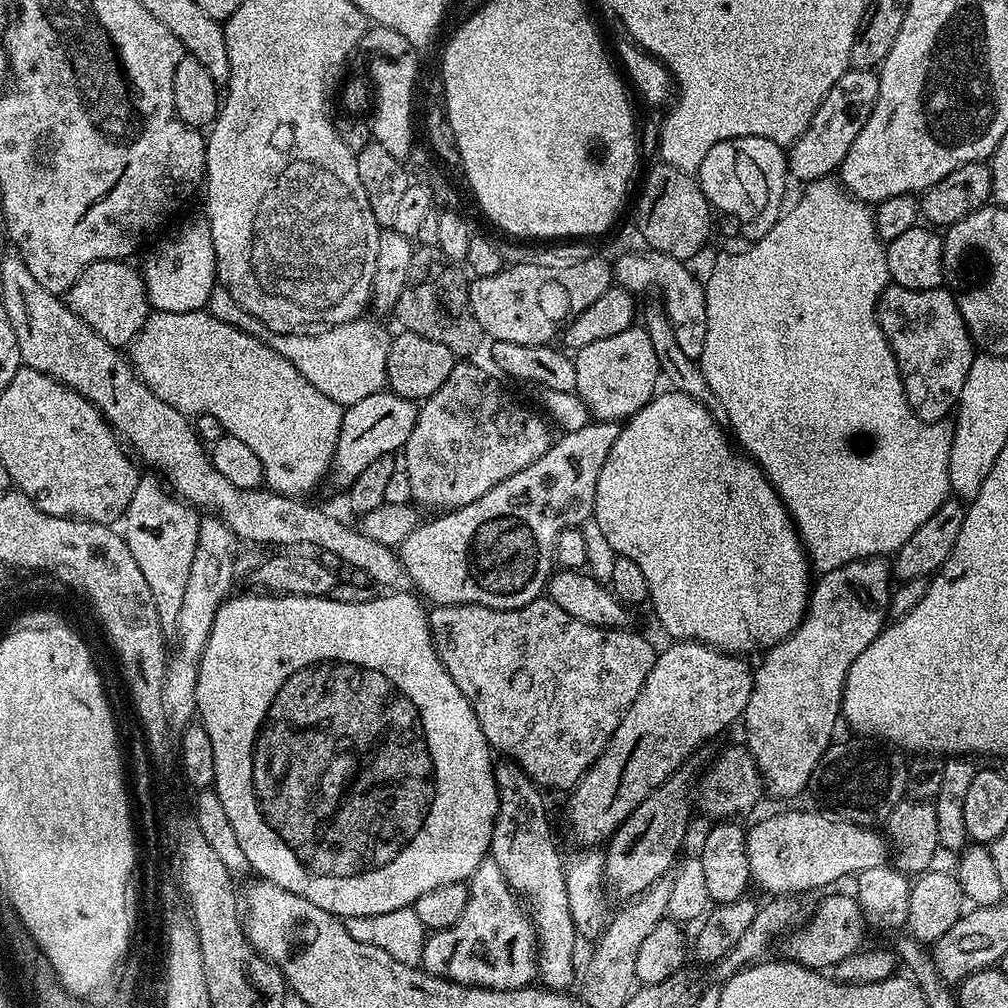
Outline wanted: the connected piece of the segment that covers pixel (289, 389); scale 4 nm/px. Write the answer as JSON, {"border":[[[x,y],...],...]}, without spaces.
{"border":[[[207,310],[198,312],[153,311],[147,322],[142,326],[140,333],[133,338],[130,351],[132,351],[130,363],[136,369],[140,381],[154,394],[158,394],[158,398],[162,398],[162,402],[174,406],[174,410],[178,410],[189,418],[195,417],[201,412],[214,414],[214,418],[218,418],[218,422],[222,422],[227,435],[242,438],[242,442],[246,442],[246,446],[250,446],[250,450],[254,450],[254,454],[258,456],[258,462],[262,462],[264,484],[271,491],[281,492],[284,496],[304,498],[307,497],[307,492],[312,492],[319,486],[320,479],[323,476],[325,479],[329,475],[332,467],[332,455],[336,449],[338,434],[340,433],[340,423],[344,417],[341,405],[335,404],[330,398],[326,398],[326,394],[322,394],[322,390],[310,386],[310,382],[306,382],[306,378],[302,378],[302,374],[298,374],[298,370],[294,370],[294,366],[290,366],[290,362],[286,362],[286,358],[282,358],[282,354],[278,354],[278,350],[274,350],[261,337],[246,334],[226,322],[218,322],[218,318],[211,316]]]}

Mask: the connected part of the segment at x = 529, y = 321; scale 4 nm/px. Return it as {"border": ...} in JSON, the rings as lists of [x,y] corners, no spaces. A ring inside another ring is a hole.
{"border":[[[588,256],[585,260],[576,260],[573,264],[564,264],[561,268],[551,268],[548,264],[516,264],[513,268],[501,267],[498,274],[477,276],[469,283],[468,297],[470,310],[474,310],[474,318],[478,318],[478,326],[485,337],[502,342],[522,342],[522,346],[535,344],[551,345],[552,340],[561,335],[586,306],[591,306],[601,294],[613,287],[614,268],[600,256]]]}

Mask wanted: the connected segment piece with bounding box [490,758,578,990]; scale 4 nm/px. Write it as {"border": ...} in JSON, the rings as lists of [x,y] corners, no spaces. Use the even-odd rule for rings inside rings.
{"border":[[[504,758],[493,767],[498,794],[498,814],[492,831],[490,858],[506,878],[511,888],[526,901],[536,931],[536,971],[543,987],[567,989],[578,980],[574,918],[570,918],[570,898],[566,898],[564,881],[565,857],[560,856],[552,824],[548,821],[545,793],[521,768]],[[501,762],[501,764],[500,764]],[[528,899],[528,900],[527,900]]]}

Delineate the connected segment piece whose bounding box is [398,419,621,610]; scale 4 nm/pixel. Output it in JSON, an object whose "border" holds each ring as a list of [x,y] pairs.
{"border":[[[597,420],[582,426],[581,429],[573,432],[565,431],[562,438],[553,439],[552,445],[546,450],[546,454],[542,454],[542,458],[538,458],[530,466],[526,466],[526,470],[518,470],[518,474],[514,474],[510,478],[506,478],[506,482],[502,482],[498,486],[494,486],[494,490],[490,490],[486,494],[482,494],[482,498],[478,498],[474,502],[470,502],[461,508],[453,508],[445,511],[437,520],[425,519],[419,527],[405,538],[400,544],[398,555],[402,566],[406,566],[406,574],[410,574],[412,579],[412,588],[425,601],[432,600],[433,605],[438,604],[477,604],[478,606],[486,606],[487,608],[497,608],[498,610],[514,610],[526,606],[530,602],[541,599],[545,595],[548,587],[548,579],[551,578],[554,565],[556,564],[556,543],[558,542],[558,534],[566,528],[580,528],[593,515],[596,507],[596,487],[598,486],[598,474],[602,470],[602,466],[606,466],[606,454],[610,454],[610,446],[614,446],[614,442],[618,442],[618,434],[621,425],[615,420]]]}

